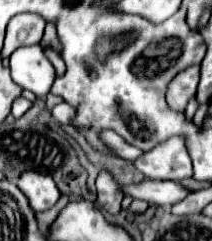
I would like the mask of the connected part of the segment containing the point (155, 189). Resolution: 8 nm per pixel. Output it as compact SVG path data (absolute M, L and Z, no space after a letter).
M143 181L139 185L123 187L123 191L129 193L133 199L143 199L151 205L161 207L173 207L191 193L179 181Z

